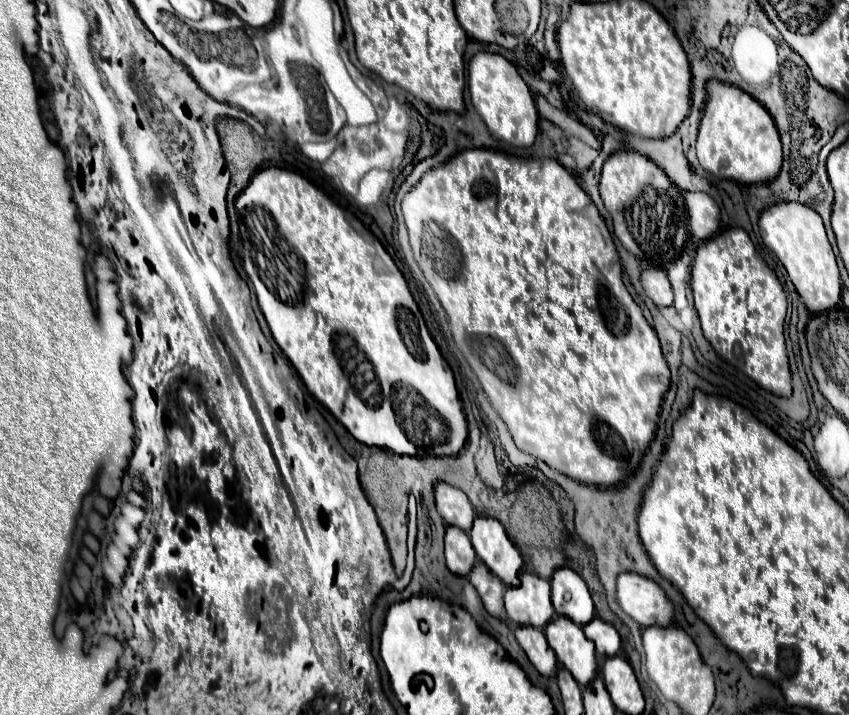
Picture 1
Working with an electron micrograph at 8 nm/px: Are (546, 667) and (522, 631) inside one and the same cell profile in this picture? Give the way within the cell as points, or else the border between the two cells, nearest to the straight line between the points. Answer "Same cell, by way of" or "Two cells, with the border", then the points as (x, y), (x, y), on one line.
Same cell, by way of (540, 640)

